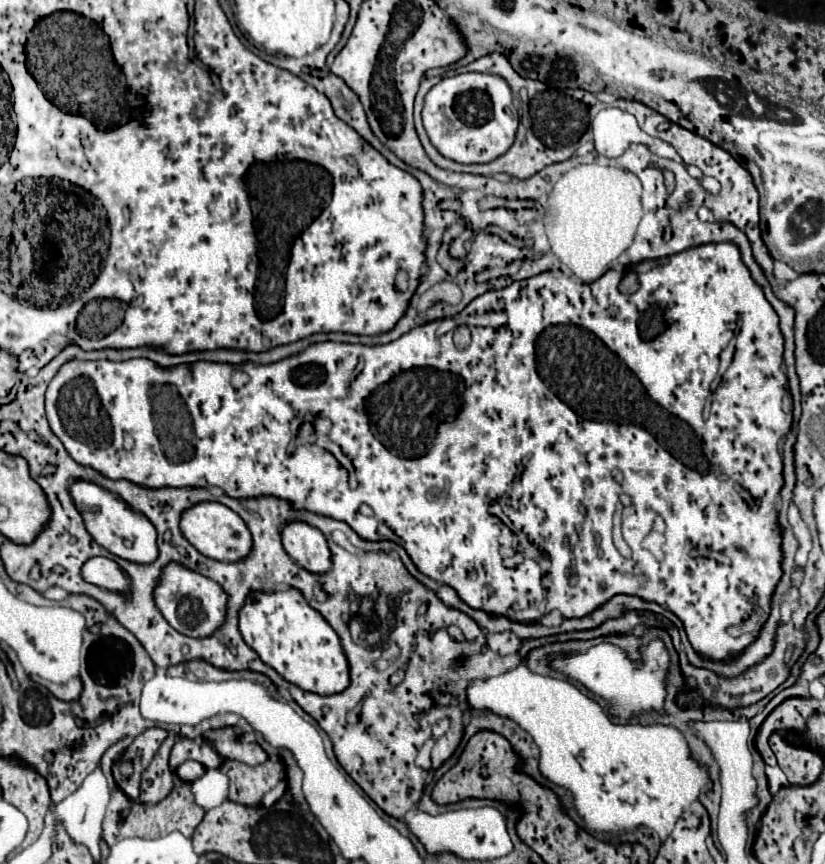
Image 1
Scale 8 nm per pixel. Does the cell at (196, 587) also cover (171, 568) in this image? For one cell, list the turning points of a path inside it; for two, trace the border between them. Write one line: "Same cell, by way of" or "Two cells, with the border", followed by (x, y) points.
Same cell, by way of (184, 575)

